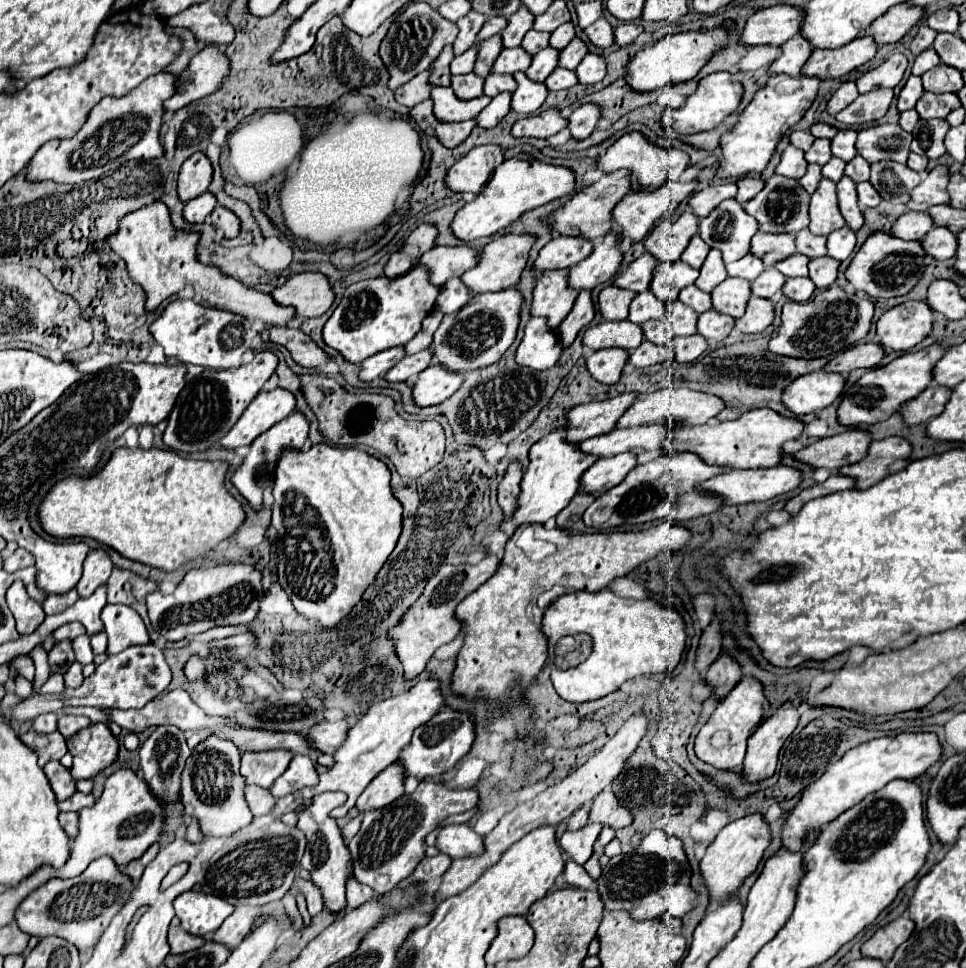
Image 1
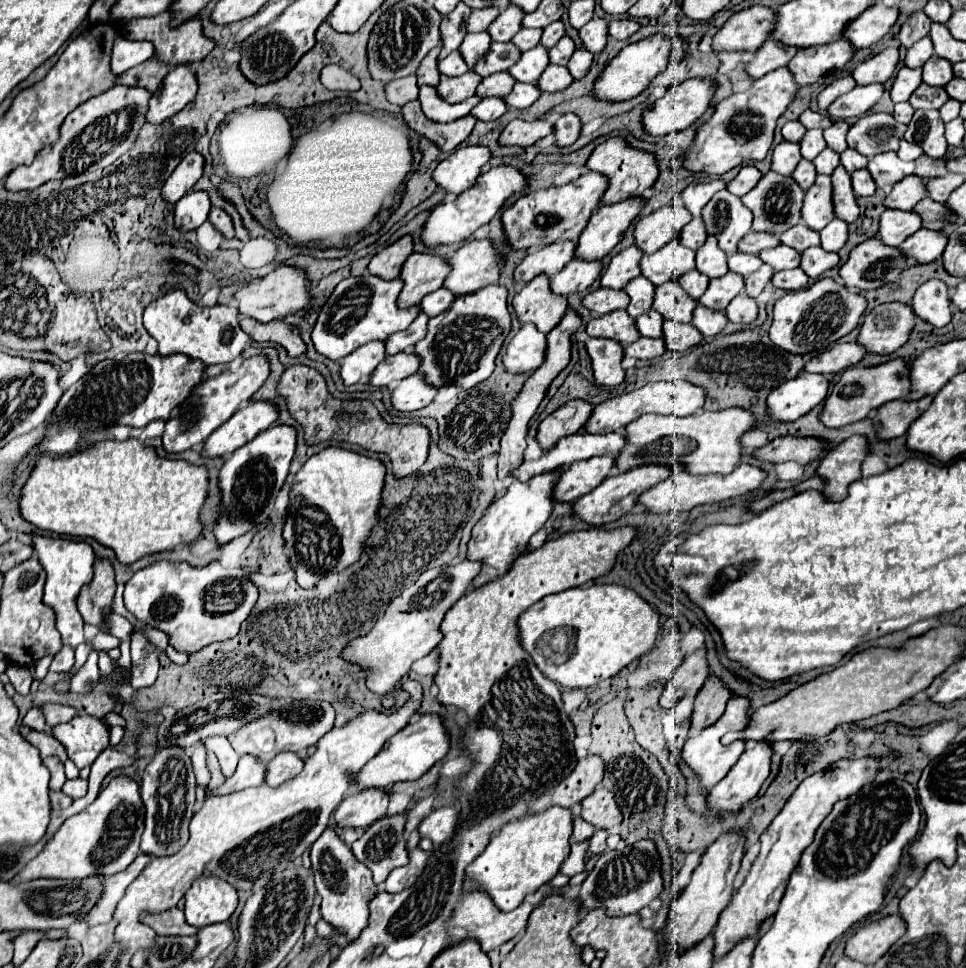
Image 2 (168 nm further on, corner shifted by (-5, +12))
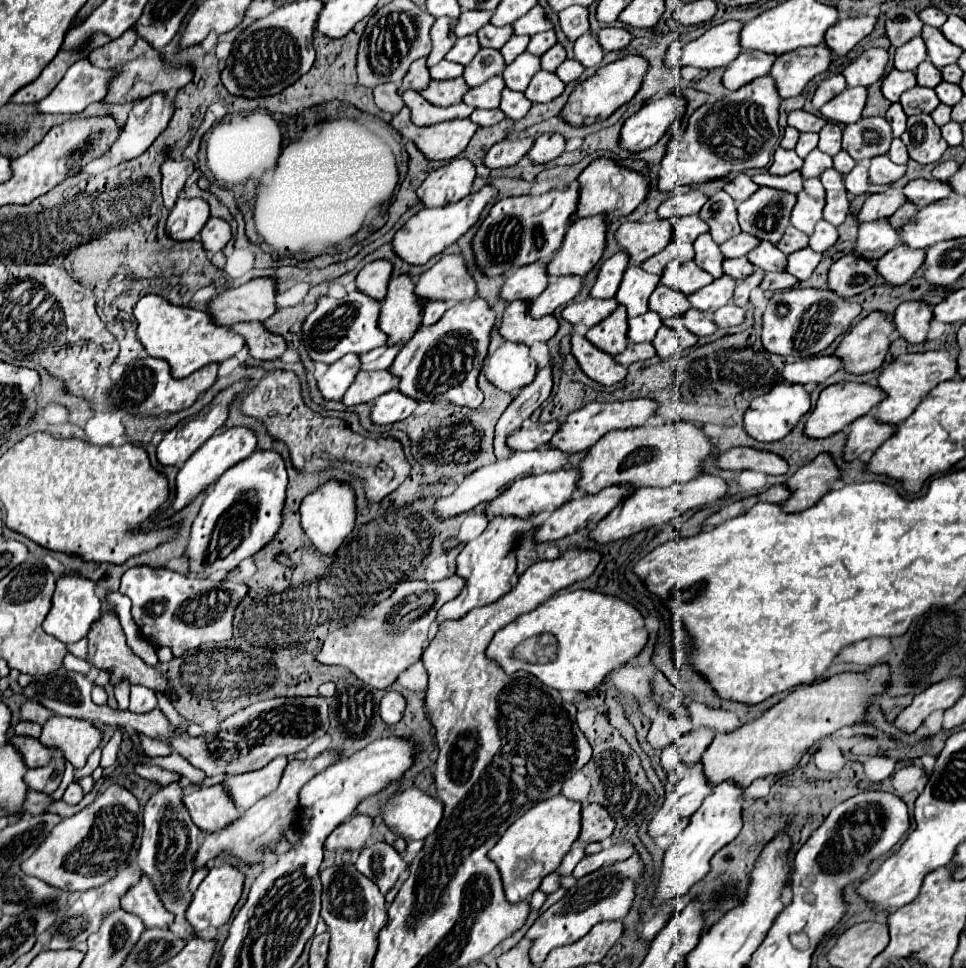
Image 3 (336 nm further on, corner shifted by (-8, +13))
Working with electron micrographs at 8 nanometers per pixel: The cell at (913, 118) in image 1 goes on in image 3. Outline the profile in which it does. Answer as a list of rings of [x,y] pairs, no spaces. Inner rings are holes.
[[[891,104],[889,110],[887,110],[887,114],[885,114],[885,118],[887,118],[887,122],[891,124],[893,136],[899,138],[899,136],[905,132],[905,122],[907,122],[907,116],[905,116],[901,104]]]

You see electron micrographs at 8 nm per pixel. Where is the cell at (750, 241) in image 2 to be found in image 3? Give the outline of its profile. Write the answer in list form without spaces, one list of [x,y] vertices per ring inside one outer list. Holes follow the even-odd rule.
[[[741,232],[741,234],[725,240],[719,248],[725,258],[739,258],[739,256],[747,256],[747,252],[751,252],[751,248],[755,248],[755,244],[759,244],[759,240],[755,240],[755,236],[747,236]]]

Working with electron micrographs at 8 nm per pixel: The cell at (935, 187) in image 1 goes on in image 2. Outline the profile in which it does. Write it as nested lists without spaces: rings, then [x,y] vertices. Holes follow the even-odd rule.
[[[908,175],[908,177],[904,177],[904,181],[900,181],[896,187],[892,187],[888,197],[884,199],[884,205],[890,209],[910,211],[916,205],[916,201],[924,199],[926,195],[928,195],[926,179],[916,177],[916,175]]]

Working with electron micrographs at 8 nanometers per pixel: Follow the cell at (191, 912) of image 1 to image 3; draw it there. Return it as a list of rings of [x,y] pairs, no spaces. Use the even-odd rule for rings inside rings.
[[[221,862],[209,870],[193,894],[187,920],[201,934],[207,928],[223,926],[241,898],[245,876],[231,864]]]

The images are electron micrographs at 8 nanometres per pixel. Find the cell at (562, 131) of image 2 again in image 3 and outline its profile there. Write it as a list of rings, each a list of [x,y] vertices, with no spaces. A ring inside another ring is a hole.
[[[543,134],[535,140],[533,148],[527,152],[531,164],[547,164],[555,160],[565,148],[565,140],[559,134]]]

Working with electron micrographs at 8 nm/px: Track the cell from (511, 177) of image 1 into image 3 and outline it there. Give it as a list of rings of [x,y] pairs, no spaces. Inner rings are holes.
[[[485,186],[479,192],[469,194],[455,204],[447,204],[447,206],[441,206],[441,208],[423,208],[419,214],[409,218],[403,224],[403,228],[399,228],[395,232],[395,236],[391,240],[395,256],[399,256],[403,262],[407,262],[411,266],[427,264],[433,256],[441,254],[447,246],[451,246],[461,234],[465,234],[479,220],[479,214],[487,206],[487,202],[491,202],[493,196],[495,196],[495,188]]]

